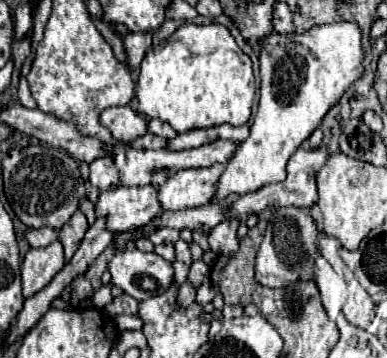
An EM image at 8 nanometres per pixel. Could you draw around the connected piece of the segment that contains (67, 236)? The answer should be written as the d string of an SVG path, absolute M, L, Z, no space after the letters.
M77 210L71 216L71 220L59 230L59 242L63 244L65 262L69 262L71 256L75 254L75 250L79 248L87 228L89 228L89 222L87 222L85 214L81 210Z

